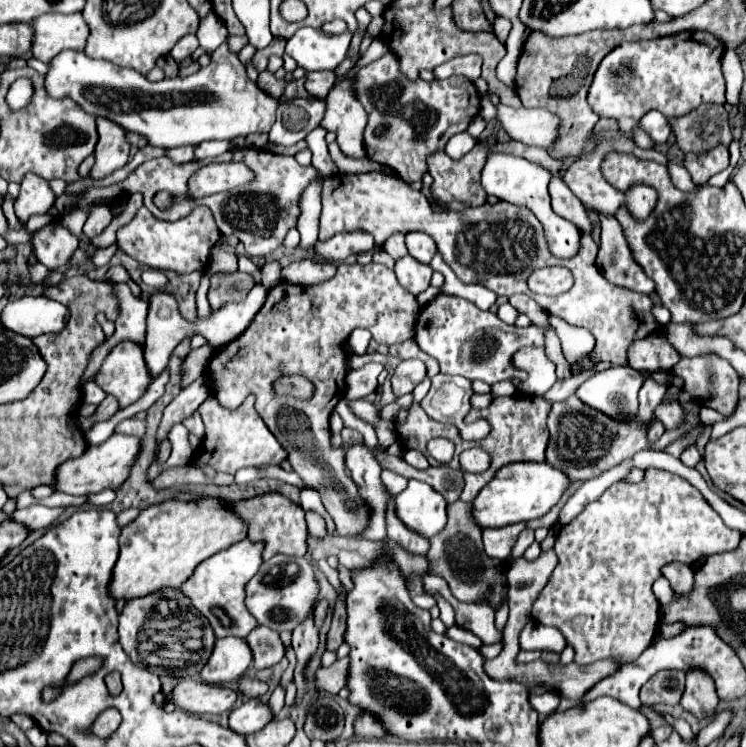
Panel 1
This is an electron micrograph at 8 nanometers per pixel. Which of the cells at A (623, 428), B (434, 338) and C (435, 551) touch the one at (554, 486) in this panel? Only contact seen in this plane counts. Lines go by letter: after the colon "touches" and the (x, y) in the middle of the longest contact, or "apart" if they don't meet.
A: touches (559, 469)
B: apart
C: touches (474, 519)

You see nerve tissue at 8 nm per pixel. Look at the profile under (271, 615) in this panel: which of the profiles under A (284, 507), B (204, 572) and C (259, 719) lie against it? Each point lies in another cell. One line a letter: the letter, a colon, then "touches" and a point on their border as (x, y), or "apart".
A: touches (283, 554)
B: touches (245, 596)
C: apart

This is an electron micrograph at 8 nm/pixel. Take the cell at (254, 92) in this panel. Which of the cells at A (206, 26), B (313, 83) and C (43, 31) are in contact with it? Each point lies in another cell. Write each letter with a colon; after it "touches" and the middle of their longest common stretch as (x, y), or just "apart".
A: touches (218, 46)
B: apart
C: touches (64, 50)

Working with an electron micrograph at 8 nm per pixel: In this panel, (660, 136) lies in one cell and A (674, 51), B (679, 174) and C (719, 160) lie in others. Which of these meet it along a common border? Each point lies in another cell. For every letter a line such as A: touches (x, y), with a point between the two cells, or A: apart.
A: touches (652, 110)
B: apart
C: apart

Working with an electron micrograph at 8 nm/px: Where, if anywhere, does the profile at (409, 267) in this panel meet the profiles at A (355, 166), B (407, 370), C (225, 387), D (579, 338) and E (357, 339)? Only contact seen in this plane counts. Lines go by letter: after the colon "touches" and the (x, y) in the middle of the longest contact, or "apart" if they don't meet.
A: apart
B: apart
C: touches (401, 284)
D: apart
E: apart

